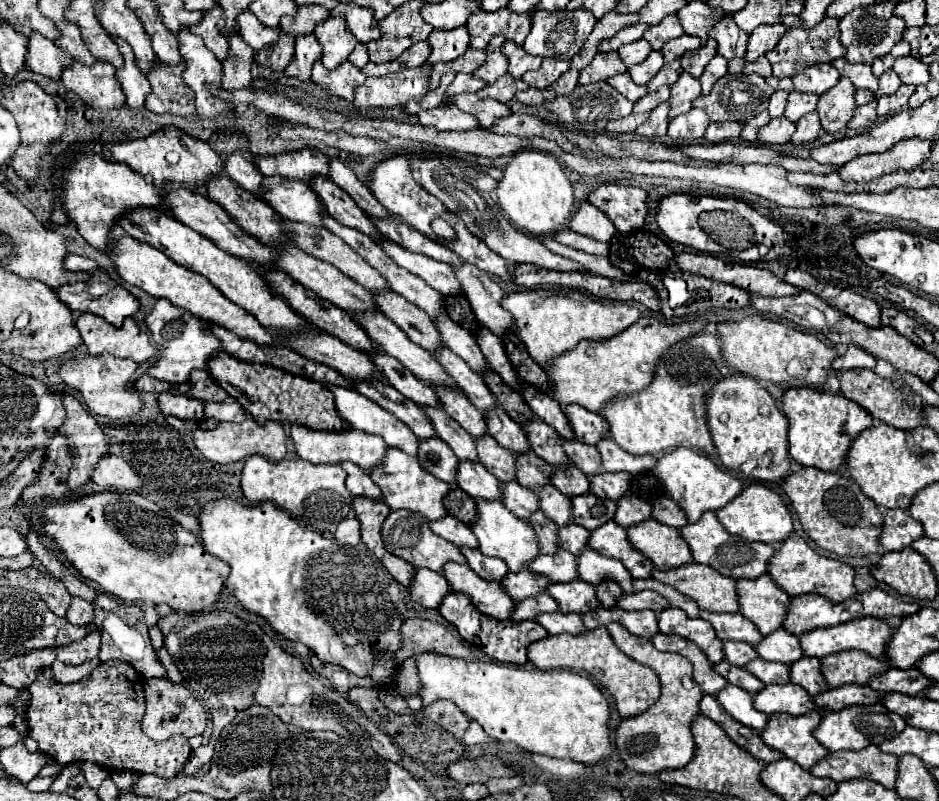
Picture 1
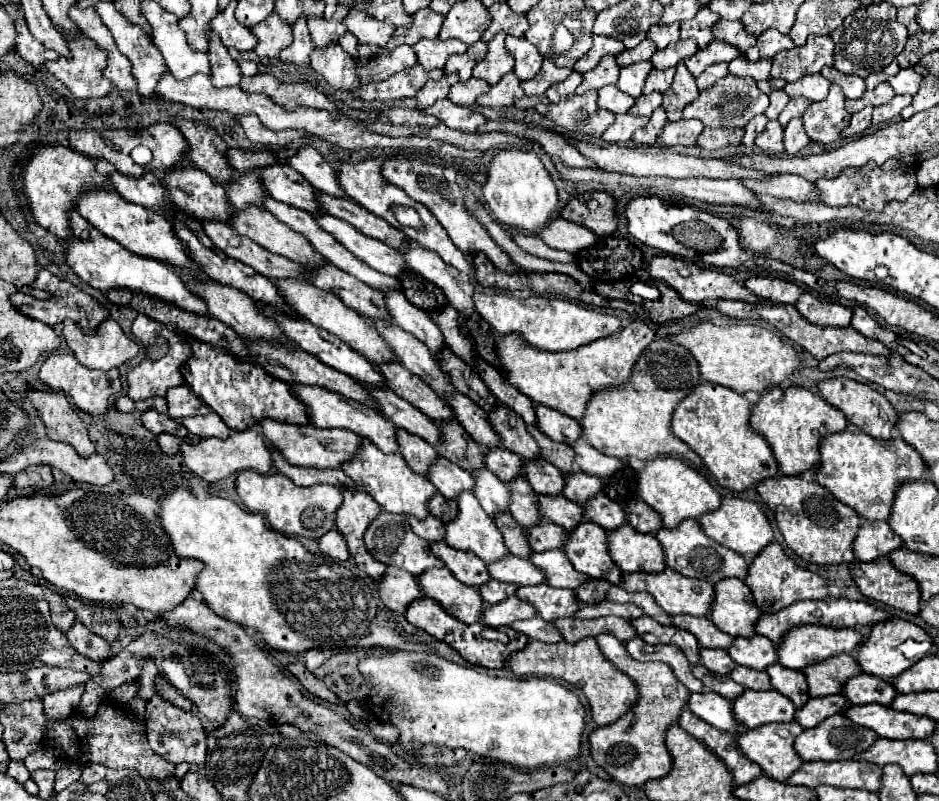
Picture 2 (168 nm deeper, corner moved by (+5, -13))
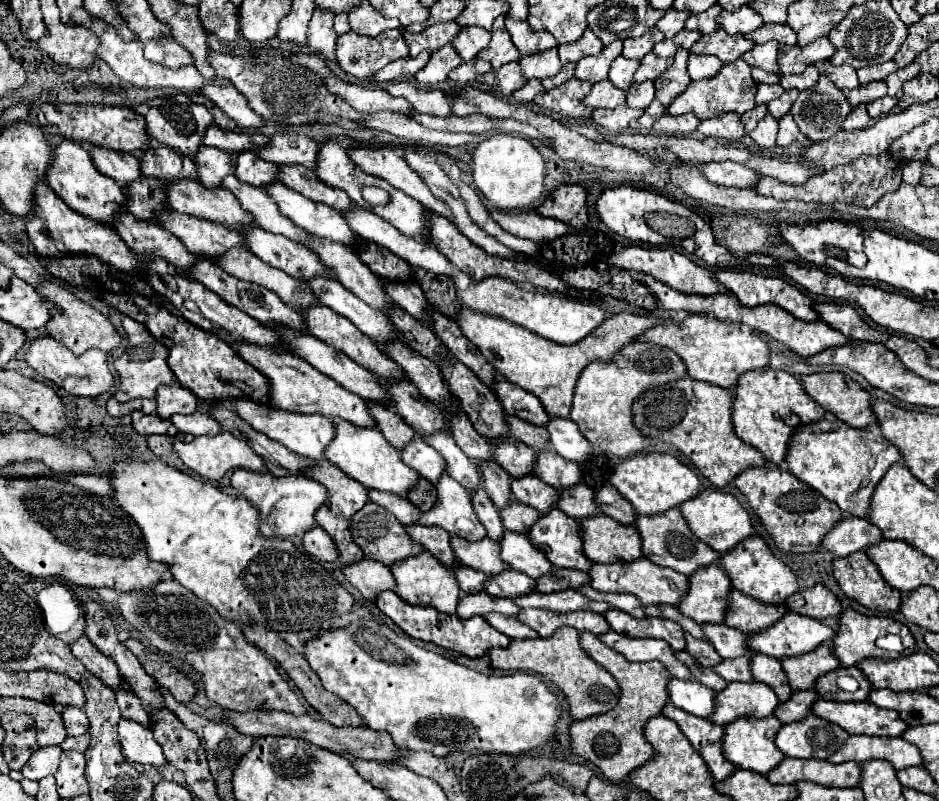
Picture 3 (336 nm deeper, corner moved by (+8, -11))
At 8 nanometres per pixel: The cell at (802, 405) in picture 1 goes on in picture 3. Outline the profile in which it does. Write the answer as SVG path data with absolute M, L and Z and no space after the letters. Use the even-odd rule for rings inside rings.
M752 370L738 378L732 402L732 424L740 440L754 446L772 464L780 464L786 456L788 440L798 424L824 418L824 410L802 388L800 380L782 370Z

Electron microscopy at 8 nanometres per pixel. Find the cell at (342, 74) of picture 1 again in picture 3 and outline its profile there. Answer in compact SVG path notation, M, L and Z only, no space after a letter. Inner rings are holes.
M314 10L312 20L308 22L308 46L330 60L336 60L336 38L332 10Z

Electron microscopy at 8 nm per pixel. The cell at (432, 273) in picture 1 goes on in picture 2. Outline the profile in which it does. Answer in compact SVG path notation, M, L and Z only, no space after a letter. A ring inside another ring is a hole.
M323 214L315 220L323 230L333 234L349 252L353 252L359 260L363 260L371 268L375 268L387 276L395 276L395 278L399 278L399 272L413 272L411 268L407 268L403 256L399 256L399 250L393 250L387 244L383 244L381 240L369 238L369 236L357 232L351 224L339 220L335 216L329 216L329 214Z

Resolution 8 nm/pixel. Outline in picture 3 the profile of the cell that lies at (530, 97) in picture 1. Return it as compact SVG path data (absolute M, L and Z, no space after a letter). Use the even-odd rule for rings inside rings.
M528 80L528 82L526 82L520 90L516 90L512 96L514 96L516 102L532 102L534 96L536 96L536 94L542 94L542 92L546 92L544 86L542 86L542 82L532 82L532 80Z

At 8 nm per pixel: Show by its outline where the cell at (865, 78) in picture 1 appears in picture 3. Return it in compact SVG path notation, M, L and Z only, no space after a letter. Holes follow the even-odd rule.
M828 62L824 64L818 64L820 72L824 76L828 76L840 90L852 90L852 88L858 88L860 82L858 82L858 76L856 76L856 70L852 66L828 66Z

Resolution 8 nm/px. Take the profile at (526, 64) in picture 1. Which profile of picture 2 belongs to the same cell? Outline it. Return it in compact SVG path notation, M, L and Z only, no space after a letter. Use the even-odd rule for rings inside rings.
M507 36L505 48L507 48L507 52L511 52L513 58L515 58L513 72L515 72L515 76L517 76L521 82L523 82L523 80L531 80L531 78L541 70L543 58L539 56L537 48L531 46L525 38Z

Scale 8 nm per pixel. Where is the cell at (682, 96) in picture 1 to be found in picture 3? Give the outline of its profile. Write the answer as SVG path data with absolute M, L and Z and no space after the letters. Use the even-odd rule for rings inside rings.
M678 50L674 56L674 62L668 70L664 70L664 74L660 74L660 78L654 80L656 84L656 98L668 106L678 94L682 94L690 82L688 78L688 70L686 70L686 62L688 62L688 50Z

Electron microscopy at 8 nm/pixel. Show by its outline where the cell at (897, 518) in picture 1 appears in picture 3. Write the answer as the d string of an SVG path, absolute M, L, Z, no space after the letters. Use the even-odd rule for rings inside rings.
M844 516L840 524L836 524L820 544L822 550L832 552L834 556L848 556L852 552L864 550L868 544L880 542L882 534L876 526L870 526L866 518Z

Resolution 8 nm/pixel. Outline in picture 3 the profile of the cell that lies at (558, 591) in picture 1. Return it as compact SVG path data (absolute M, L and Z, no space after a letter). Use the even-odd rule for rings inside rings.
M508 568L508 570L502 570L500 574L490 576L490 580L484 582L484 590L488 590L488 594L492 594L492 596L516 598L516 596L532 592L534 580L528 578L526 574L520 574L512 568Z

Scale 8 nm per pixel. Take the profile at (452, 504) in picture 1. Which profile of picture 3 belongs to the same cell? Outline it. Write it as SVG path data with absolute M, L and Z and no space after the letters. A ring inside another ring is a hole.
M420 478L416 486L412 486L412 490L408 490L408 500L420 508L422 512L432 508L432 502L436 502L436 488L432 482L428 482L426 478Z

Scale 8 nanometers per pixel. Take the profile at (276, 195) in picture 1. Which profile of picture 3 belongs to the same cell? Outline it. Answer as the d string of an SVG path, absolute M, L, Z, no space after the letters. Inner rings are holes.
M202 144L192 162L196 162L196 170L200 170L200 182L204 182L206 188L220 188L222 178L226 174L234 174L232 156L212 146Z

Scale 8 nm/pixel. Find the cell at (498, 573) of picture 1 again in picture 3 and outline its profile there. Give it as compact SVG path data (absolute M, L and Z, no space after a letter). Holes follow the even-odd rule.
M422 524L406 526L406 530L414 542L422 544L446 568L456 564L456 556L450 548L450 534L446 530L440 530L438 526L422 526Z

